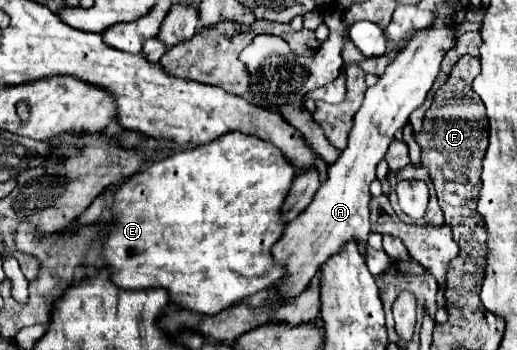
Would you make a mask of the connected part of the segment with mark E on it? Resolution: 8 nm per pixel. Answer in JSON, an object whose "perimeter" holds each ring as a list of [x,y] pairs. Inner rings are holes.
{"perimeter":[[[238,132],[224,134],[222,138],[218,138],[210,144],[192,148],[192,150],[182,150],[174,156],[168,156],[168,158],[152,164],[148,170],[142,170],[136,176],[130,176],[114,192],[114,204],[112,204],[114,220],[112,220],[112,228],[108,232],[108,238],[104,242],[104,250],[102,250],[102,258],[106,262],[104,266],[110,270],[110,276],[108,276],[110,282],[116,284],[118,288],[124,288],[124,290],[164,288],[168,292],[170,304],[174,304],[178,308],[184,308],[184,310],[190,310],[190,312],[198,312],[202,316],[218,314],[220,310],[226,310],[228,306],[236,304],[240,298],[252,296],[252,294],[276,284],[282,278],[284,268],[274,262],[274,258],[270,254],[270,248],[284,232],[280,206],[282,206],[294,178],[296,178],[296,168],[280,154],[280,150],[276,146],[272,146],[268,142],[262,142],[256,136],[246,136],[246,134],[238,134]]]}

